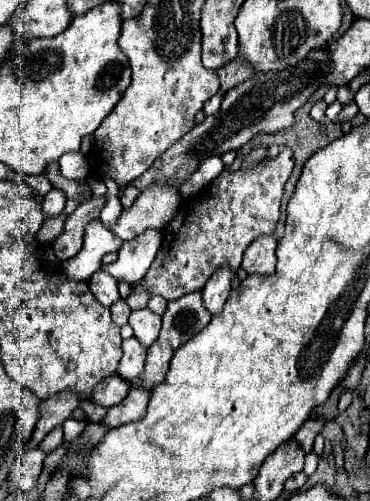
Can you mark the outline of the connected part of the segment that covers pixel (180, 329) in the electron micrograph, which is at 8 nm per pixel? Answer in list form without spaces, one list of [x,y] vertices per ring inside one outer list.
[[[192,291],[188,295],[182,295],[180,299],[174,299],[174,301],[168,301],[168,307],[162,315],[162,329],[160,329],[160,335],[158,339],[148,347],[148,355],[146,355],[146,367],[144,367],[144,377],[142,377],[142,387],[156,387],[164,381],[166,377],[166,371],[168,371],[168,365],[170,365],[170,359],[174,355],[174,351],[184,345],[186,341],[190,341],[200,329],[204,329],[210,321],[210,313],[208,309],[204,307],[204,301],[202,301],[202,291]]]

